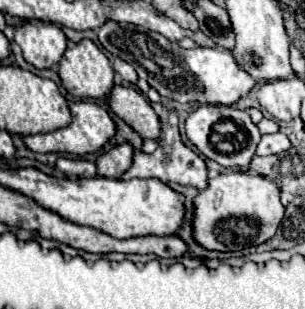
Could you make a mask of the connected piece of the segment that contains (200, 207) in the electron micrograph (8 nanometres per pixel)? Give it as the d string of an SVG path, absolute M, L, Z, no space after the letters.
M223 172L209 180L209 188L195 198L195 240L209 250L243 250L275 236L285 208L279 202L279 186L249 172Z

